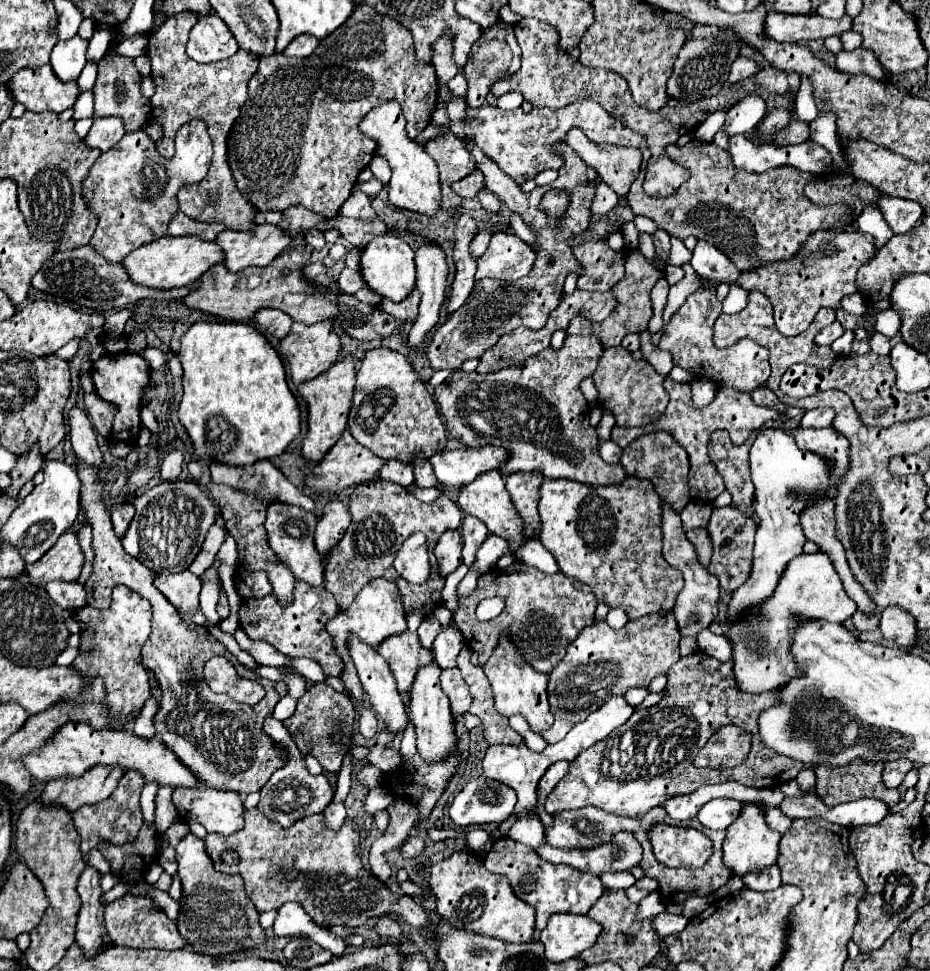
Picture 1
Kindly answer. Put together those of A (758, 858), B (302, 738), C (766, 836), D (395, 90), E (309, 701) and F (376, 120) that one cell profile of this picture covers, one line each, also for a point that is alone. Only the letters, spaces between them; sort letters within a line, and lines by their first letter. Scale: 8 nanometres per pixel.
A C
B E
D
F

